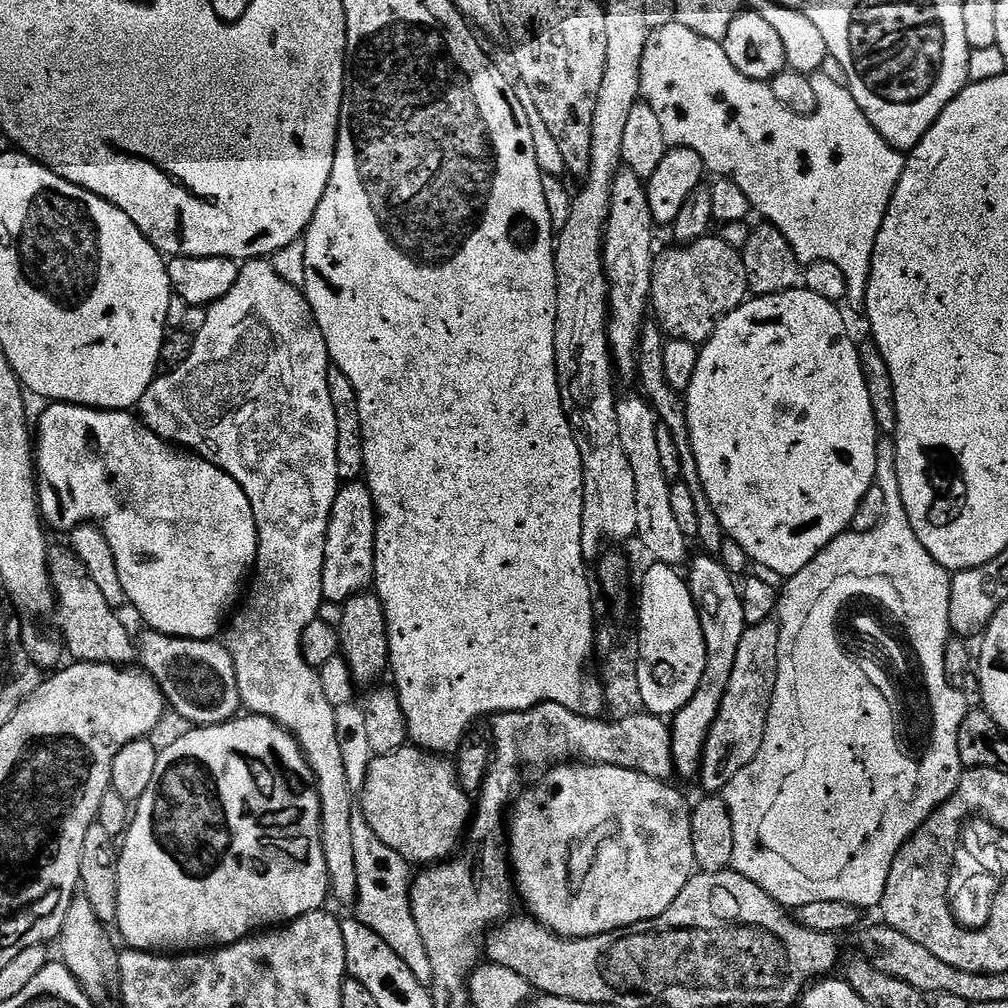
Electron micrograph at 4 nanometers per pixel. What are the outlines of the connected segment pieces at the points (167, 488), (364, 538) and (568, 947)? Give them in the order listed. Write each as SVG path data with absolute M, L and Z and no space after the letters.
M52 402L47 407L48 409L40 416L40 445L37 448L35 445L34 448L34 464L44 464L44 480L48 480L49 486L56 484L56 480L60 480L60 492L64 492L64 484L72 484L72 488L76 488L76 492L92 492L92 512L104 512L104 529L102 531L113 552L118 578L121 579L127 603L131 607L136 607L137 614L148 623L145 625L153 632L180 638L194 638L195 640L216 640L221 635L222 625L226 620L224 607L227 606L228 599L239 590L240 583L242 583L242 588L250 569L256 563L256 551L258 550L256 519L242 486L238 486L238 482L234 482L234 478L230 478L230 474L226 474L208 460L201 460L195 454L177 450L169 441L151 432L144 423L138 422L137 417L131 411L101 410L63 402Z
M367 483L348 484L339 489L328 520L322 566L323 599L335 606L373 587L376 574L376 506Z
M531 918L523 919L509 919L493 927L487 933L487 959L493 964L508 967L521 975L530 988L537 993L558 998L570 998L576 1002L590 1002L594 1005L594 994L586 982L586 974L590 974L590 966L594 966L596 950L604 948L614 938L610 938L608 932L597 936L575 938L558 936Z

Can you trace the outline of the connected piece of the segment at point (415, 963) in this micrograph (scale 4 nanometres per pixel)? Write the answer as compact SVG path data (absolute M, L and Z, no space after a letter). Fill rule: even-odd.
M360 808L351 812L354 838L354 866L357 874L357 898L354 902L355 919L376 933L409 966L415 978L425 986L431 985L433 967L418 934L417 923L411 912L410 885L412 873L409 863L386 846L371 830Z

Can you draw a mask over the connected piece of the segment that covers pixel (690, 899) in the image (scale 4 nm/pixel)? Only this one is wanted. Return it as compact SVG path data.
M733 868L718 872L697 871L689 875L684 888L662 914L648 920L646 928L664 926L716 926L720 920L758 922L768 924L768 930L786 930L786 908L770 897L760 886Z

